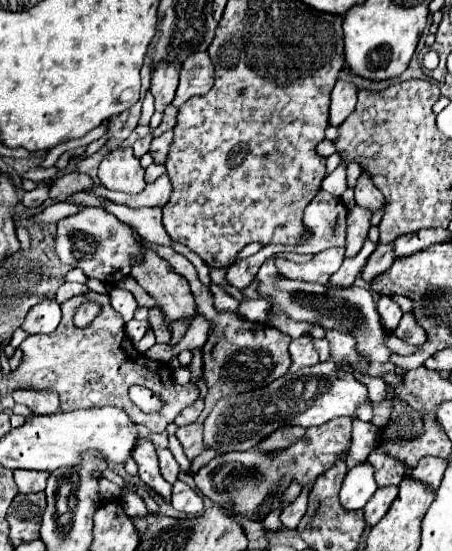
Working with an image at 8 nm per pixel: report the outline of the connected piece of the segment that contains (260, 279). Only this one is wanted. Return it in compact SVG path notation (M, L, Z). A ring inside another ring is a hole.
M273 259L265 261L265 265L255 275L253 285L255 285L257 293L261 295L261 299L279 307L285 313L285 317L289 317L293 321L307 321L311 325L321 325L323 329L337 329L341 333L347 333L347 329L349 329L349 333L357 341L355 349L363 357L369 357L371 361L379 361L379 363L391 361L393 351L387 347L391 333L381 323L381 317L379 317L377 305L375 305L375 297L371 291L353 287L353 285L351 287L331 287L327 283L283 277L277 271Z

